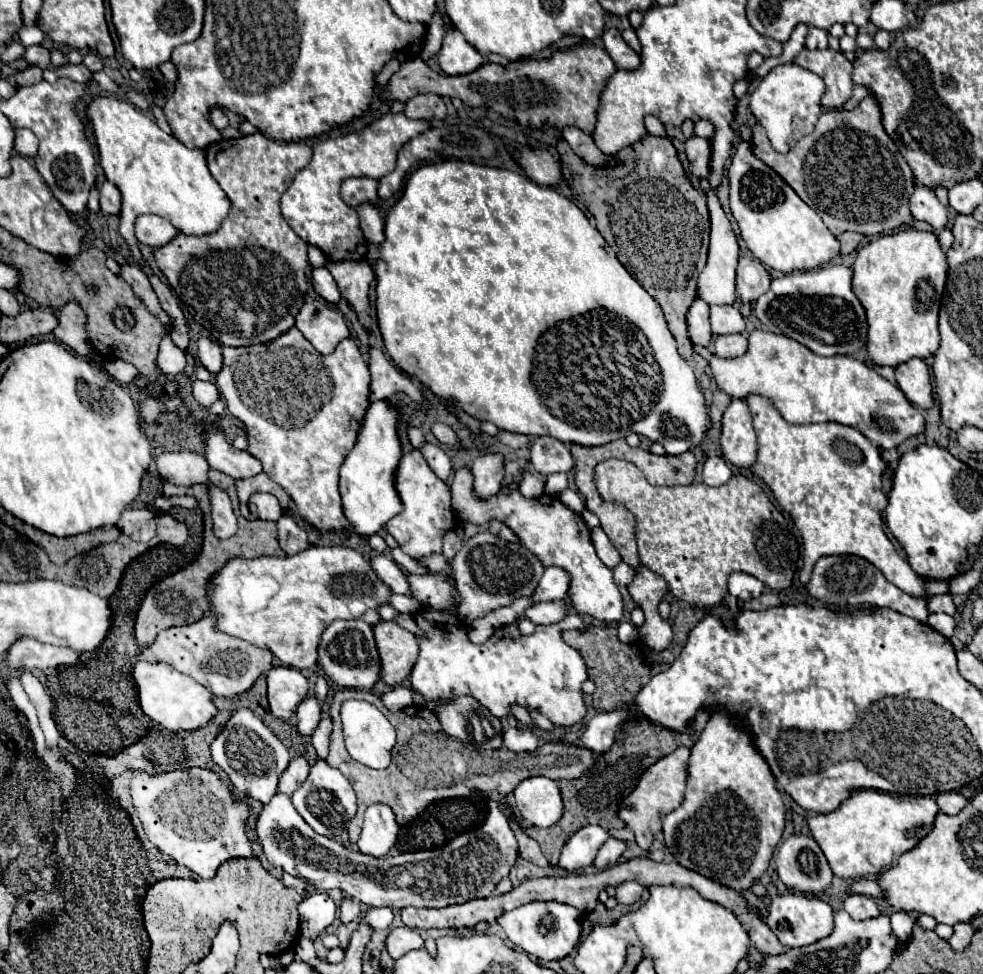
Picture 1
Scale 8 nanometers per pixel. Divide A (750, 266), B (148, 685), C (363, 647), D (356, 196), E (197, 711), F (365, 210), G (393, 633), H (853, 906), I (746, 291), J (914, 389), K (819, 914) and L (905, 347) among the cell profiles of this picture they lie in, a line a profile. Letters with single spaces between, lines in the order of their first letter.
A I
B E
C
D
F
G
H
J
K
L

